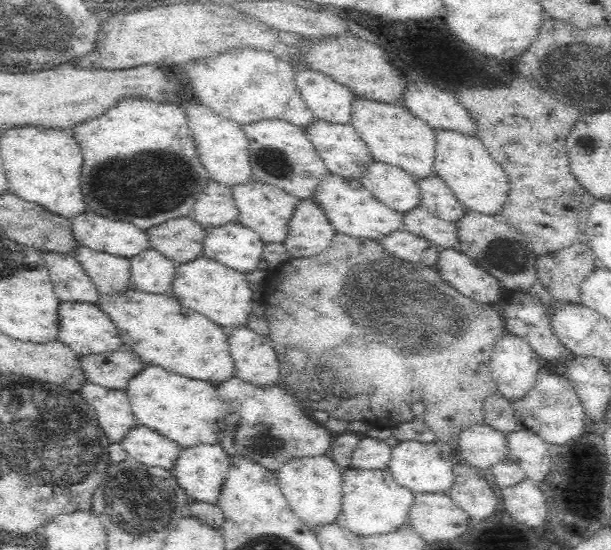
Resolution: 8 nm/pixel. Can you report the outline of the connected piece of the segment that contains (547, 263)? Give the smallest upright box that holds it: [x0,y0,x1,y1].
[536,240,595,305]

